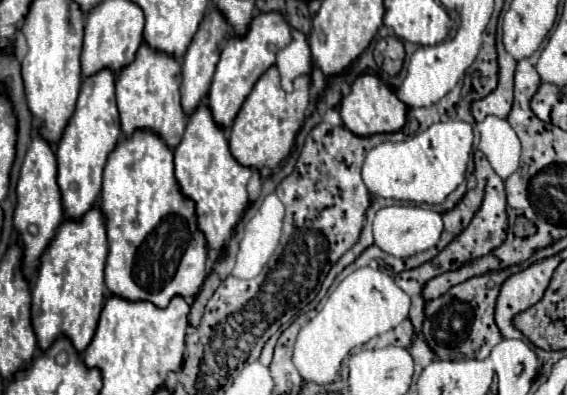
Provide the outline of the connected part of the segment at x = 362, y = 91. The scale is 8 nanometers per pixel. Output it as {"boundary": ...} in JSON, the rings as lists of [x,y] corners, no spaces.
{"boundary":[[[362,73],[356,77],[356,81],[350,85],[350,93],[340,99],[338,109],[344,127],[352,129],[352,133],[360,133],[362,137],[372,133],[392,133],[396,129],[402,129],[408,111],[408,107],[396,97],[396,93],[378,75],[370,73]]]}

